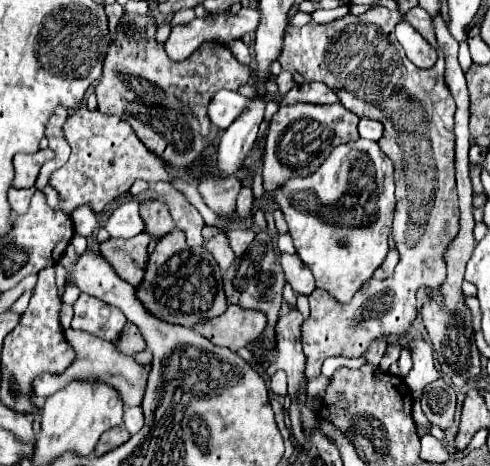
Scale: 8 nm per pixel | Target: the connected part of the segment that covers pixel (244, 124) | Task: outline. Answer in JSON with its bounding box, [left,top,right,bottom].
[217,99,265,177]

